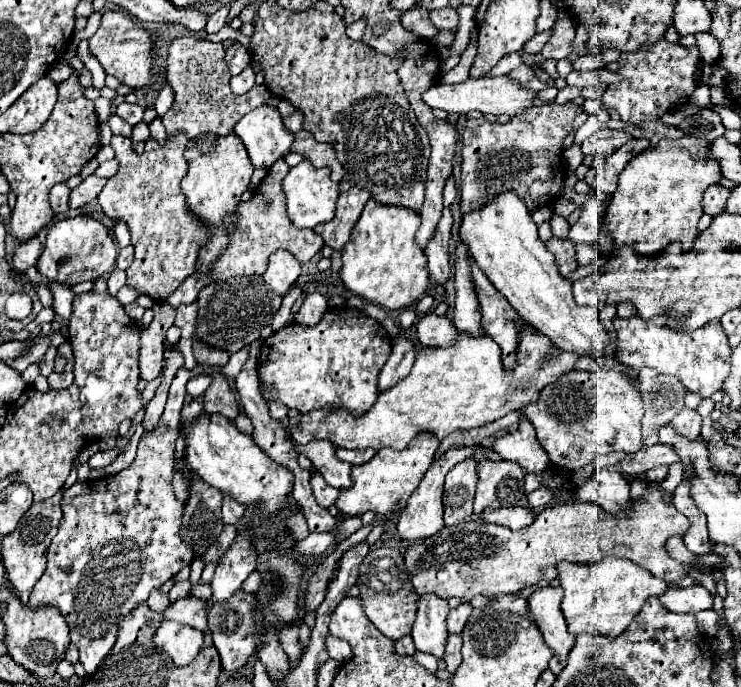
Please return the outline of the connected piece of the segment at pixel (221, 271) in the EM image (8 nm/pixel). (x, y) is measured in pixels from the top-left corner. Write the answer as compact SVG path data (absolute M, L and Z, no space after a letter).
M278 159L270 169L266 179L254 189L254 195L250 201L240 203L238 205L238 223L236 229L230 235L230 245L228 249L216 259L216 263L212 265L212 269L206 275L190 275L168 299L166 303L172 305L174 309L178 309L180 305L190 305L196 301L198 291L212 283L212 281L226 281L230 277L236 275L262 275L266 271L266 261L270 257L270 253L274 253L276 249L286 249L290 251L300 263L310 261L318 249L324 245L322 237L314 231L314 229L298 229L288 213L286 213L286 205L284 205L284 193L282 193L282 179L288 173L288 163L284 159Z

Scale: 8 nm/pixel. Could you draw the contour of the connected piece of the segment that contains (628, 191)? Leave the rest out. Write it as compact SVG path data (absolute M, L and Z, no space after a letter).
M666 139L660 147L650 147L628 161L606 213L606 229L614 239L614 251L626 245L644 257L656 257L670 243L682 243L684 251L692 247L702 215L702 193L722 177L718 163L706 157L706 147L708 141L704 139Z

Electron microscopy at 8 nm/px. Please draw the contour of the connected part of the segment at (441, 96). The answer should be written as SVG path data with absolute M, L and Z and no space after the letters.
M506 75L504 77L480 77L480 79L468 79L464 83L454 83L454 85L432 85L430 89L426 89L426 93L422 93L422 101L432 107L432 109L442 109L446 113L458 113L464 115L468 111L480 111L482 115L518 115L522 113L526 107L532 105L534 99L534 91L522 89L518 83L510 81Z

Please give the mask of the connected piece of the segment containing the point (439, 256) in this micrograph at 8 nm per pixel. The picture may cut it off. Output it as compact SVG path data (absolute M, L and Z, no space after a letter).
M444 207L436 233L430 245L424 249L428 257L430 279L436 285L446 285L450 279L450 229L452 229L452 213L450 207Z

